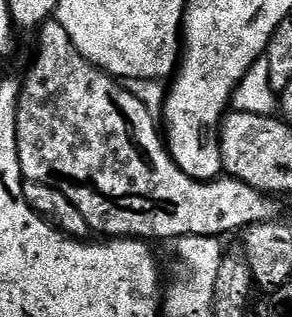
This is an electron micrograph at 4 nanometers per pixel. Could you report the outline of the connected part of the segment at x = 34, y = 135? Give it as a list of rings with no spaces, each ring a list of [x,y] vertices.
[[[52,19],[43,22],[37,30],[37,36],[39,36],[39,54],[36,55],[35,62],[32,63],[31,70],[27,73],[27,78],[25,76],[22,78],[19,90],[17,155],[21,163],[21,171],[26,180],[45,183],[49,187],[61,191],[61,195],[65,195],[65,199],[69,199],[69,203],[73,203],[73,207],[77,207],[77,211],[81,211],[81,215],[85,215],[88,230],[95,232],[96,229],[99,233],[108,233],[106,236],[111,239],[152,239],[151,237],[178,239],[193,235],[222,238],[223,233],[231,233],[234,229],[239,231],[248,225],[258,225],[260,221],[276,220],[275,205],[271,202],[274,200],[268,194],[260,193],[259,190],[241,183],[236,177],[220,175],[213,181],[198,181],[185,175],[185,171],[177,168],[174,159],[167,151],[164,138],[161,136],[160,126],[157,124],[156,118],[155,121],[151,118],[146,103],[137,94],[122,89],[122,87],[127,87],[120,84],[111,74],[104,73],[96,65],[88,63],[77,51],[77,47],[73,47],[69,34],[66,33],[65,27],[61,27],[59,20]]]

